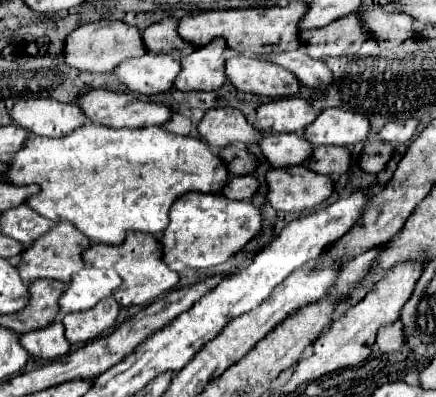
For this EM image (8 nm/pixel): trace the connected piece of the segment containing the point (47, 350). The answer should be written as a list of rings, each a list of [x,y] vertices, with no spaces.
[[[60,319],[50,325],[20,335],[20,345],[32,355],[40,359],[56,359],[70,351],[70,343],[64,337],[64,325]]]

